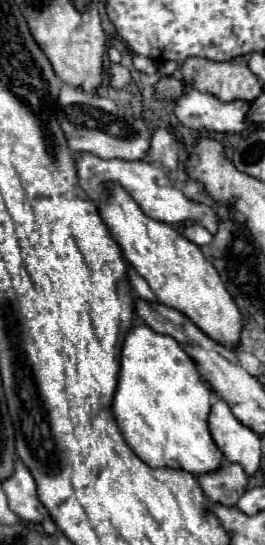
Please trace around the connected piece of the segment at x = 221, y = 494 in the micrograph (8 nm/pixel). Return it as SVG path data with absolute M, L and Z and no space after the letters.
M225 463L211 473L197 475L197 481L205 497L211 503L221 503L221 505L235 505L247 487L247 475L243 467L235 463L229 465Z

